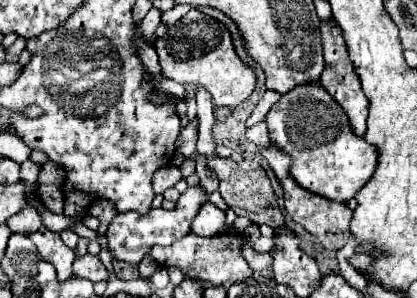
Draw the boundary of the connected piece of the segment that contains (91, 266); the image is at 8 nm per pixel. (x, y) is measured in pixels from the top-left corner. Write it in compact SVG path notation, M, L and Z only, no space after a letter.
M85 255L85 257L77 257L75 265L73 265L73 275L75 277L83 277L89 281L107 281L107 269L103 267L103 263L99 261L99 257L95 255Z

